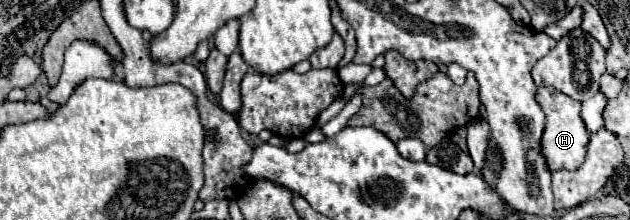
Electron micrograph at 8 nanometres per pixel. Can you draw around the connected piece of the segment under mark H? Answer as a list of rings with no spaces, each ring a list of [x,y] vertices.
[[[538,87],[536,101],[540,103],[540,107],[546,115],[546,127],[544,127],[540,145],[542,145],[542,155],[548,163],[548,169],[552,173],[560,171],[560,169],[568,169],[568,171],[578,169],[584,161],[586,141],[588,141],[586,127],[582,125],[582,119],[580,119],[580,101],[566,97],[564,93],[556,91],[554,87]]]

